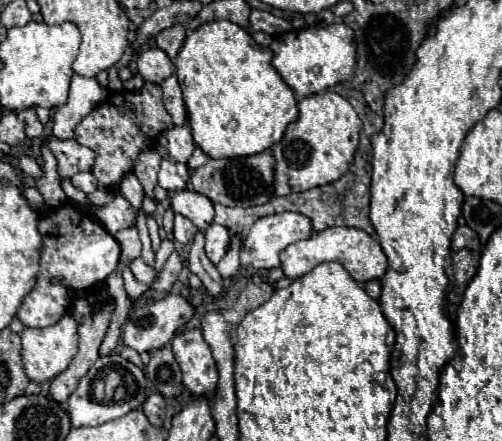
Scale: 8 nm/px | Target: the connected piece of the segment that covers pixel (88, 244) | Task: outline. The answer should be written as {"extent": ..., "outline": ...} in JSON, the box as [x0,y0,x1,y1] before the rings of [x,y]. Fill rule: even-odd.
{"extent":[16,206,120,328],"outline":[[[60,206],[48,212],[50,216],[40,216],[38,228],[44,240],[40,248],[40,272],[36,276],[34,288],[24,296],[16,318],[30,328],[54,326],[64,314],[68,314],[70,304],[76,298],[84,298],[90,288],[104,282],[120,262],[120,244],[110,236],[104,226],[84,212],[74,212],[70,206]]]}

